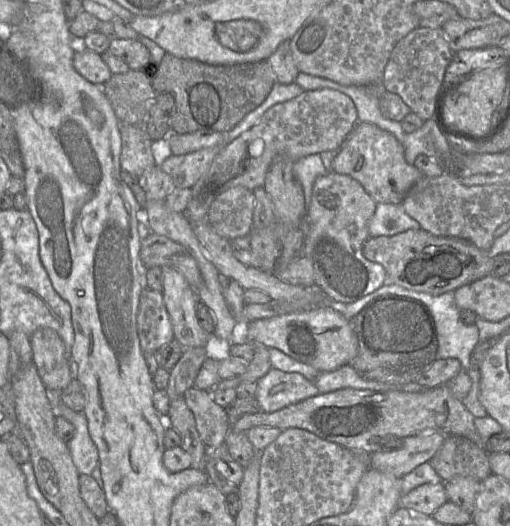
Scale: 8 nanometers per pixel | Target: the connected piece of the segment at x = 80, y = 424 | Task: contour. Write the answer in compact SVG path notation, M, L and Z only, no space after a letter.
M47 390L52 411L55 417L61 416L74 426L74 436L67 442L72 461L79 474L91 475L95 466L100 470L98 449L89 434L84 413L68 408L61 399L61 393L61 390Z

